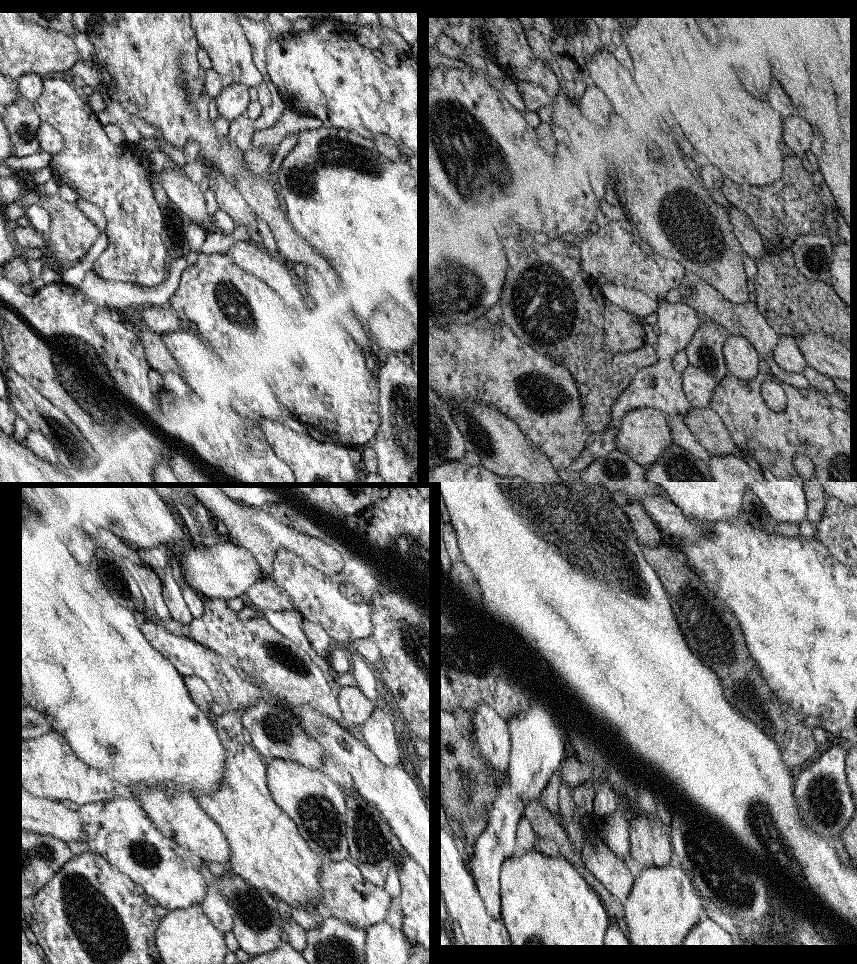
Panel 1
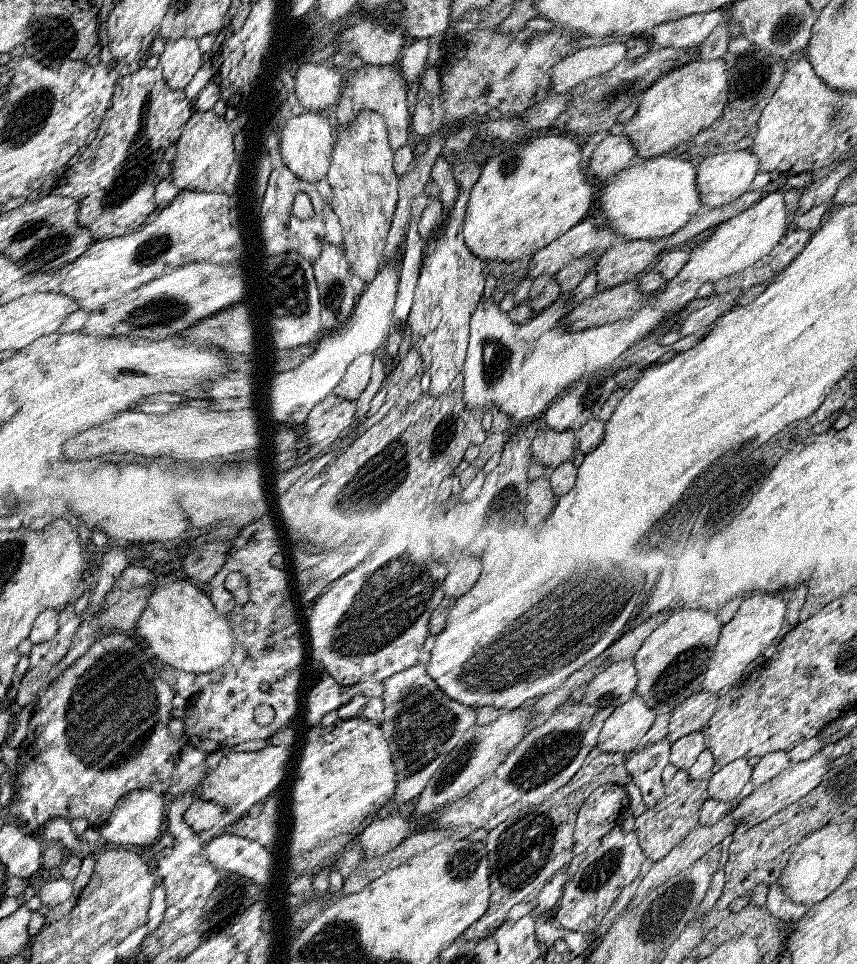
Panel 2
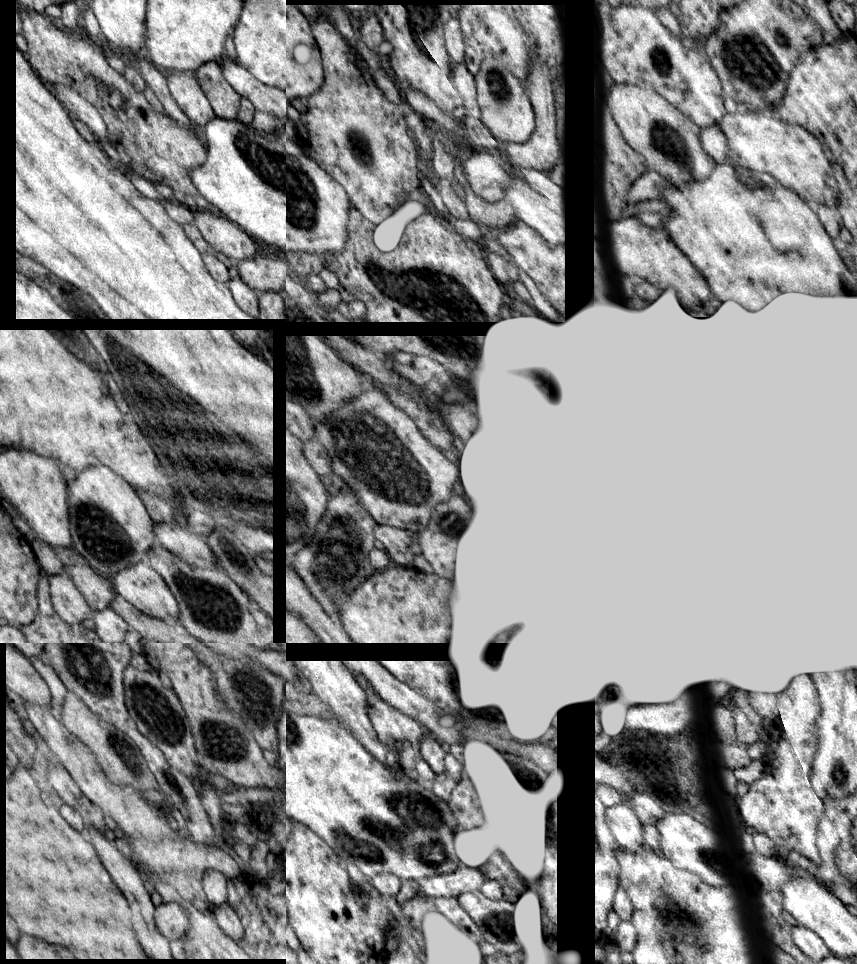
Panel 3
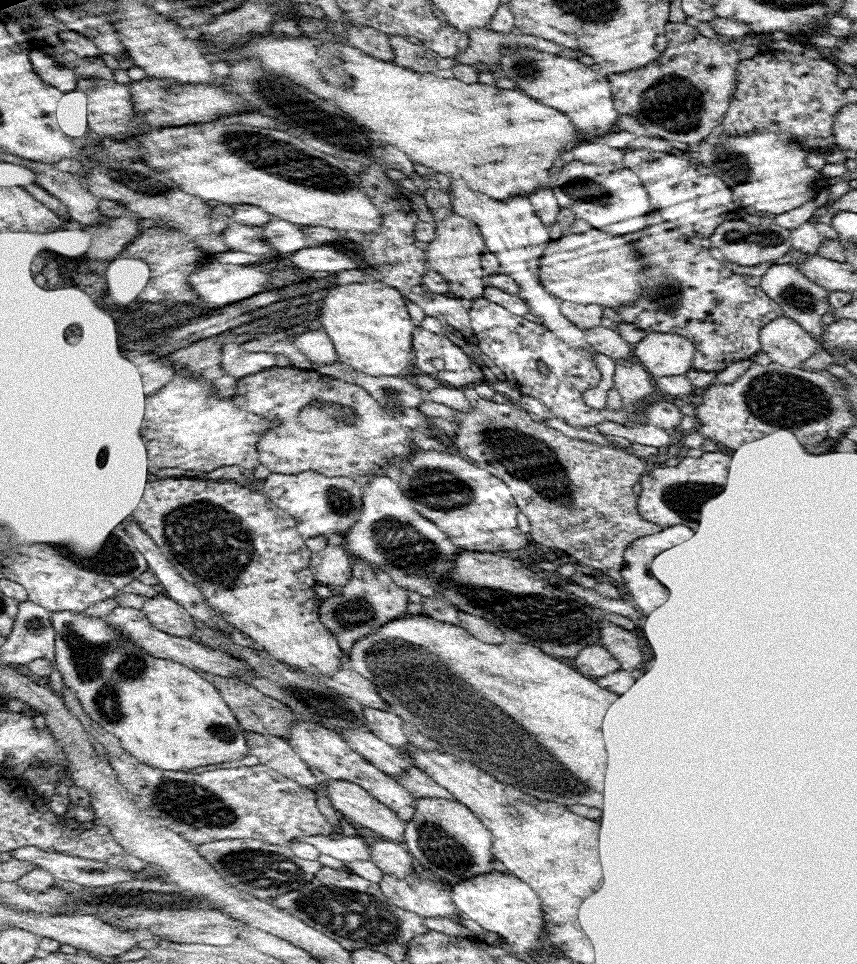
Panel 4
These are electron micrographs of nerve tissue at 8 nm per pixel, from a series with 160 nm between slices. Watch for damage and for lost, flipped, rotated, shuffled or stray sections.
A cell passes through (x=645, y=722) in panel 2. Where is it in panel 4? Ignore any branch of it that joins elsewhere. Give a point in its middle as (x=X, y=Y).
(x=355, y=802)

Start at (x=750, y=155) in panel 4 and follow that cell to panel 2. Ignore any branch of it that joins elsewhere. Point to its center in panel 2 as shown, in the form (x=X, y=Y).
(x=205, y=149)

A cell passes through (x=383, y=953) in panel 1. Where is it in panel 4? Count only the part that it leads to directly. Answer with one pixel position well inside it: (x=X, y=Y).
(x=787, y=345)

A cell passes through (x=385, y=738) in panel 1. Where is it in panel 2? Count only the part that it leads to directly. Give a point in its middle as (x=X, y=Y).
(x=357, y=378)

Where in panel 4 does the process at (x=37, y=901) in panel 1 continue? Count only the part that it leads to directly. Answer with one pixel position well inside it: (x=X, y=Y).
(x=797, y=94)

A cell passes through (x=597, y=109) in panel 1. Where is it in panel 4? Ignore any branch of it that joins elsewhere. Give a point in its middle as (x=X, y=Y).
(x=12, y=947)

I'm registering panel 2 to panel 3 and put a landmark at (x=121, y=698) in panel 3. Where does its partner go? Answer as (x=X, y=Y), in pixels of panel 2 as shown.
(x=638, y=850)

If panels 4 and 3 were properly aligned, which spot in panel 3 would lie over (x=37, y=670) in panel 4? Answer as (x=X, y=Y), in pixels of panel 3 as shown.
(x=396, y=893)

